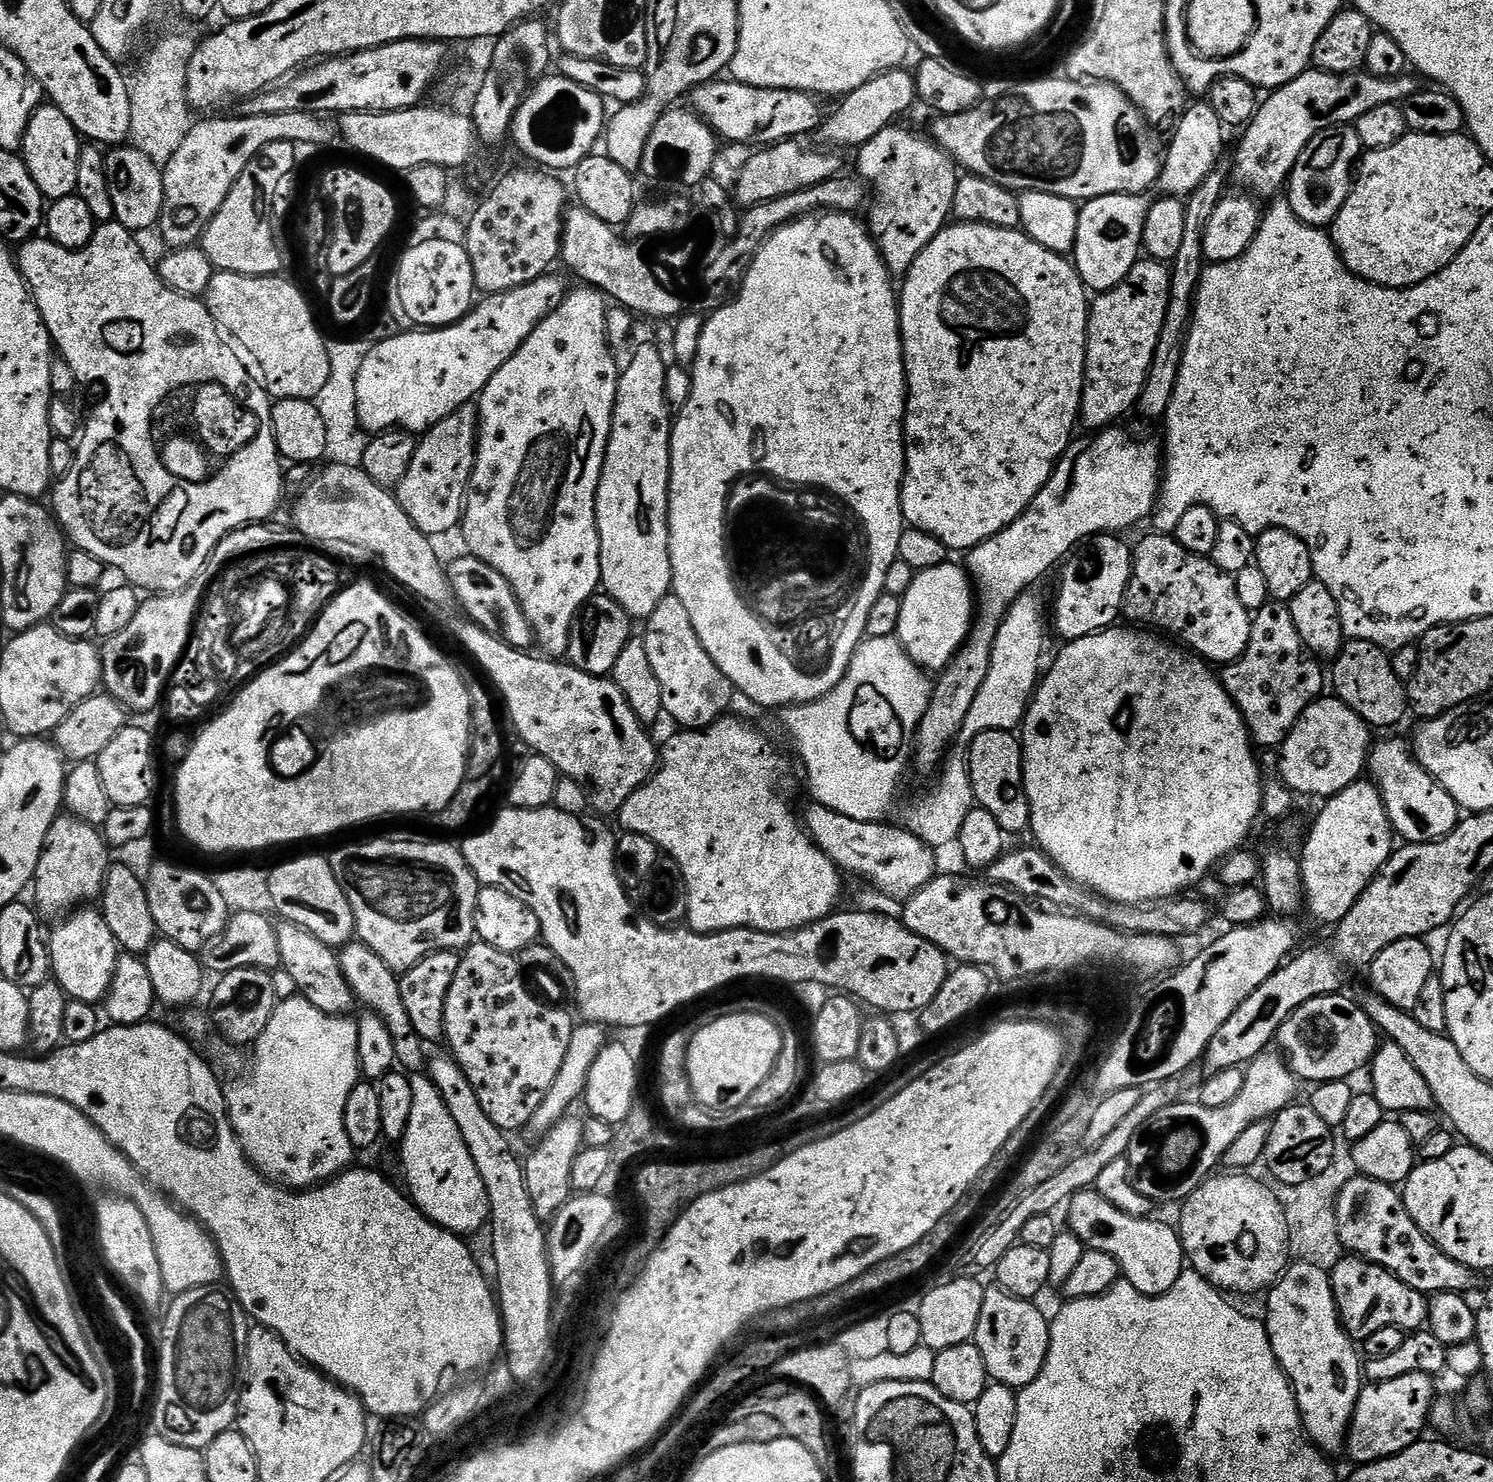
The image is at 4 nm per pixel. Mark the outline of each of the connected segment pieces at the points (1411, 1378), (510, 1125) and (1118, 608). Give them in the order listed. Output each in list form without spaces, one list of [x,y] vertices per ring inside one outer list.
[[[1404,1374],[1402,1378],[1390,1378],[1390,1382],[1369,1383],[1361,1387],[1352,1425],[1348,1427],[1346,1445],[1346,1456],[1353,1460],[1353,1465],[1388,1460],[1421,1439],[1423,1432],[1420,1431],[1429,1427],[1432,1401],[1438,1396],[1436,1383],[1433,1377],[1426,1374]]]
[[[473,942],[463,949],[458,974],[454,974],[454,982],[450,982],[450,992],[446,994],[444,1014],[444,1035],[446,1044],[452,1047],[451,1055],[466,1074],[470,1086],[474,1086],[474,1094],[478,1094],[478,1102],[482,1102],[482,1110],[486,1110],[490,1122],[509,1134],[515,1134],[519,1128],[527,1129],[534,1110],[538,1110],[542,1098],[546,1098],[550,1086],[554,1086],[574,1027],[573,1013],[568,1011],[560,1016],[563,1007],[551,1007],[535,1000],[524,985],[523,975],[520,961],[513,953]]]
[[[1101,534],[1092,537],[1087,546],[1067,557],[1066,563],[1059,569],[1060,589],[1056,592],[1056,632],[1061,636],[1061,641],[1093,636],[1095,632],[1113,627],[1121,619],[1124,595],[1132,577],[1132,554],[1133,549],[1130,544],[1128,548],[1124,538],[1116,534]]]

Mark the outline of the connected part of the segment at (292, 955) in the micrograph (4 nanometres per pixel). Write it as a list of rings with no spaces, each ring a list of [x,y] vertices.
[[[280,920],[275,927],[278,936],[280,968],[294,978],[297,993],[304,996],[306,1002],[310,1002],[310,1006],[318,1006],[322,1014],[343,1017],[351,1013],[354,997],[340,969],[337,949],[326,946],[326,942],[318,942],[318,938],[310,934],[310,930],[289,920]]]

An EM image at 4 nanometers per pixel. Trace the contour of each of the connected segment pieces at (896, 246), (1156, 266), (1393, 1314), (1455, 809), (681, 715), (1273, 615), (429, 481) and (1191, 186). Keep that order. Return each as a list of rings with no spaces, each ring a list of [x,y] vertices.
[[[893,126],[874,134],[870,142],[863,144],[855,153],[856,168],[859,179],[876,195],[877,204],[873,206],[872,213],[866,219],[866,227],[873,237],[878,238],[880,257],[884,259],[889,273],[893,277],[907,276],[910,266],[926,250],[926,246],[949,223],[952,216],[952,203],[954,190],[958,179],[958,168],[951,156],[933,142],[927,135],[919,136],[908,128]]]
[[[1141,258],[1130,270],[1130,274],[1117,288],[1099,293],[1091,301],[1088,309],[1088,341],[1086,342],[1086,366],[1084,367],[1084,393],[1080,396],[1080,416],[1082,424],[1092,430],[1103,430],[1115,425],[1119,416],[1127,414],[1140,403],[1142,386],[1148,377],[1150,362],[1154,362],[1154,346],[1158,346],[1158,334],[1168,309],[1170,278],[1172,277],[1167,263]]]
[[[1348,1254],[1330,1269],[1330,1275],[1340,1324],[1354,1342],[1363,1342],[1374,1334],[1374,1330],[1382,1330],[1386,1326],[1420,1330],[1427,1325],[1429,1301],[1425,1293],[1406,1286],[1382,1266]]]
[[[1400,740],[1373,743],[1368,754],[1367,771],[1384,799],[1391,831],[1409,844],[1429,844],[1450,835],[1462,819],[1462,809],[1453,802],[1450,794],[1412,755],[1411,747]]]
[[[674,594],[662,598],[658,602],[658,610],[650,614],[646,621],[648,629],[642,633],[642,639],[646,646],[646,655],[650,658],[650,666],[658,677],[658,686],[662,686],[662,706],[666,716],[680,723],[679,727],[684,730],[699,730],[708,728],[725,715],[728,703],[734,697],[732,683],[718,670],[714,658],[706,654],[702,642],[698,642],[698,634],[694,634],[694,625],[690,623],[690,613],[686,606],[682,606],[682,598]]]
[[[1269,602],[1266,606],[1262,606],[1259,612],[1252,616],[1252,633],[1250,634],[1250,642],[1246,646],[1246,650],[1241,654],[1239,660],[1235,664],[1226,664],[1222,668],[1222,683],[1224,689],[1230,694],[1230,698],[1238,706],[1238,710],[1244,715],[1244,720],[1248,723],[1249,733],[1257,745],[1260,744],[1264,748],[1272,748],[1272,750],[1279,749],[1280,745],[1284,743],[1284,740],[1290,734],[1290,730],[1298,722],[1298,718],[1310,707],[1313,702],[1325,691],[1326,688],[1326,672],[1319,668],[1321,665],[1317,663],[1315,659],[1306,651],[1302,638],[1298,634],[1298,626],[1294,626],[1294,618],[1290,614],[1288,604],[1284,602]]]
[[[475,403],[464,404],[454,414],[442,418],[419,437],[414,458],[402,482],[394,490],[397,502],[406,510],[406,518],[429,538],[457,531],[464,519],[464,502],[468,498],[468,483],[476,461],[476,438],[480,413]]]
[[[1206,100],[1193,101],[1175,124],[1177,126],[1168,153],[1165,151],[1162,156],[1158,188],[1161,188],[1164,196],[1187,198],[1206,180],[1206,174],[1221,163],[1226,129]]]

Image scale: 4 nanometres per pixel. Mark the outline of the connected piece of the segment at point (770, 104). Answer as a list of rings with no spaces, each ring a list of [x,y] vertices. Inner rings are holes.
[[[731,78],[699,84],[692,89],[691,100],[691,111],[695,112],[721,141],[733,140],[736,144],[771,146],[781,140],[804,138],[807,132],[815,133],[819,129],[822,119],[819,104],[821,101],[811,92],[795,92],[789,88],[755,88],[749,84],[739,84]]]

